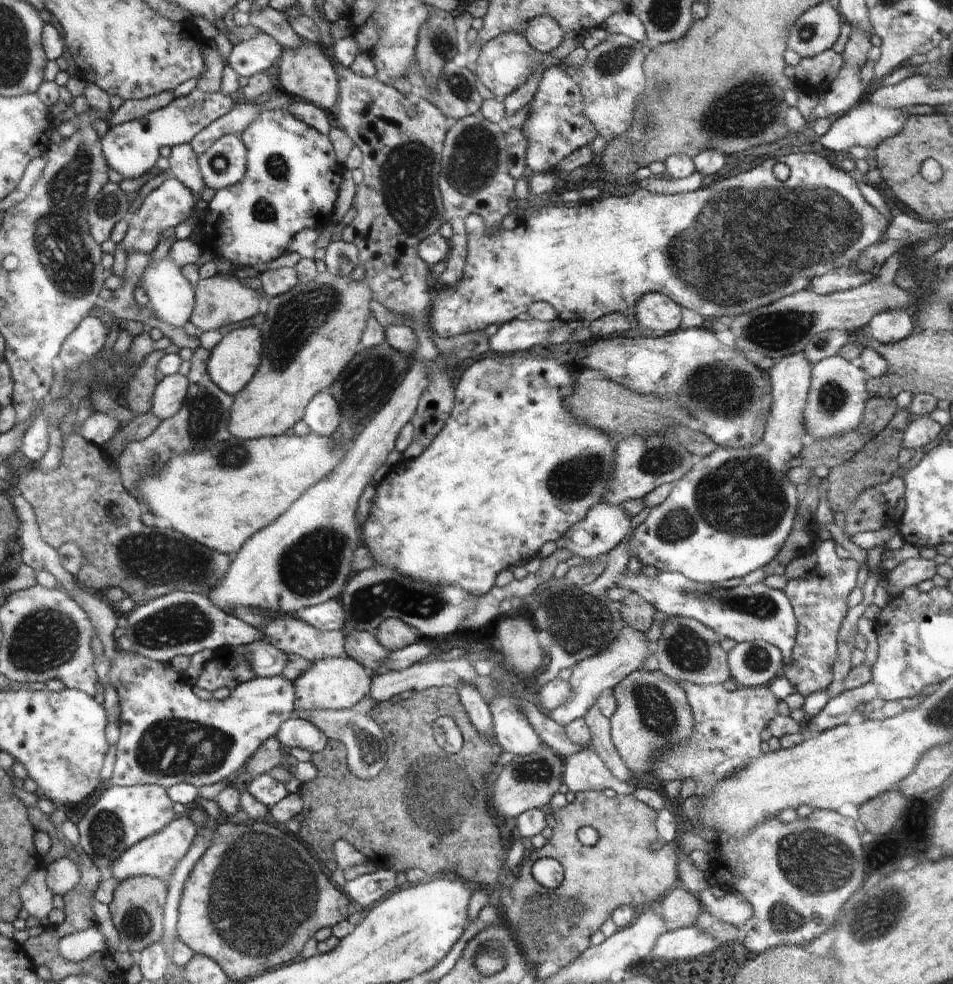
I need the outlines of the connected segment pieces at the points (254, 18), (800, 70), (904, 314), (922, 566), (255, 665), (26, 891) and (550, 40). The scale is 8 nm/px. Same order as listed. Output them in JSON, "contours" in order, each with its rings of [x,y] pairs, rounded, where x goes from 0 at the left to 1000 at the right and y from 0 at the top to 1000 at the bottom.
{"contours":[[[[283,6],[264,10],[261,13],[261,24],[271,32],[281,34],[288,38],[298,50],[315,49],[322,43],[313,37],[297,12],[292,12]]],[[[871,49],[853,58],[842,58],[839,65],[833,67],[833,73],[831,76],[835,78],[839,88],[846,83],[846,81],[860,84],[868,82],[871,85],[874,79],[881,73],[886,64],[885,54],[878,54],[875,50]]],[[[951,314],[924,317],[910,331],[914,343],[929,351],[944,348],[962,336],[959,323],[955,322]]],[[[966,565],[962,568],[951,568],[933,581],[928,582],[928,590],[932,591],[942,604],[953,597],[961,597],[967,589],[974,589],[981,583],[982,574],[978,568],[970,568]]],[[[267,651],[258,657],[258,661],[257,667],[268,688],[289,688],[299,678],[301,666],[280,652]]],[[[41,880],[34,885],[27,896],[21,901],[21,911],[24,912],[25,923],[31,931],[40,933],[42,939],[50,934],[55,920],[56,909],[49,901],[48,881]]],[[[567,15],[552,24],[552,41],[568,54],[577,54],[588,47],[593,33],[579,17]]]]}

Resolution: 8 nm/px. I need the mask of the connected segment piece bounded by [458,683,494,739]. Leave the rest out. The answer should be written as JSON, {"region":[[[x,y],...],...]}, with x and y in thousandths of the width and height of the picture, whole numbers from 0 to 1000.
{"region":[[[485,694],[481,702],[485,709],[486,718],[490,721],[492,726],[492,732],[505,746],[505,749],[511,751],[518,749],[515,722],[502,698],[495,694]]]}

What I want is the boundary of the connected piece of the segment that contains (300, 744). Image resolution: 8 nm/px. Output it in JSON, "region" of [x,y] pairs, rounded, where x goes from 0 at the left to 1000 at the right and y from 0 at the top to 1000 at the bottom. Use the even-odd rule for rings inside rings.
{"region":[[[306,728],[289,746],[298,762],[319,760],[326,765],[336,764],[344,756],[343,748],[319,730]]]}

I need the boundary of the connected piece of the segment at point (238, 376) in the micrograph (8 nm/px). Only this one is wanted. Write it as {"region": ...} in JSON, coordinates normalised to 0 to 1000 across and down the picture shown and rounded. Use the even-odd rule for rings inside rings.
{"region":[[[270,332],[248,333],[231,345],[221,356],[217,377],[220,383],[235,398],[244,403],[256,396],[268,382],[275,366],[276,342]]]}

